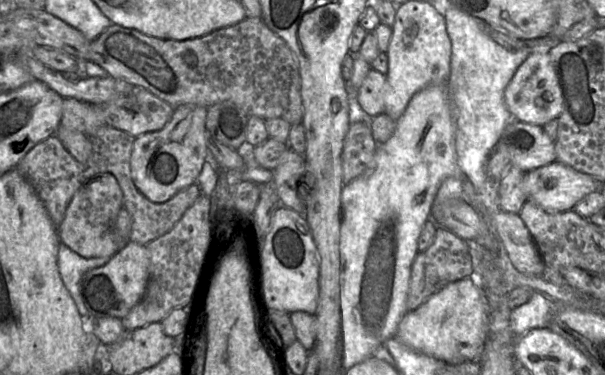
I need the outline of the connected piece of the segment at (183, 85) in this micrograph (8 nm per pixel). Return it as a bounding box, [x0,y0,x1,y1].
[87,17,302,125]

